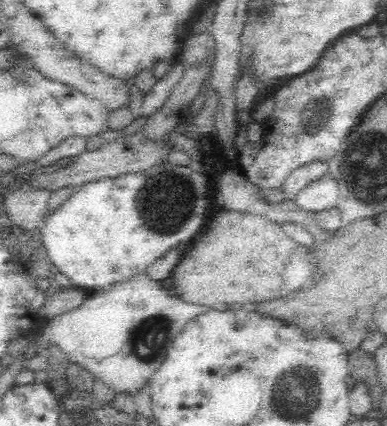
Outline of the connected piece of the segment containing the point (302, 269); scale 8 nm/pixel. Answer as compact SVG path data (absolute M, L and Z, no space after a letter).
M236 209L218 210L216 217L210 221L204 235L198 235L192 249L174 265L170 277L174 281L173 293L178 293L182 301L198 303L204 307L214 307L218 303L230 305L230 303L260 303L276 297L285 297L298 290L307 280L314 267L310 263L310 251L302 247L290 237L284 235L280 225L266 221L265 216L254 215L248 212L241 212Z

